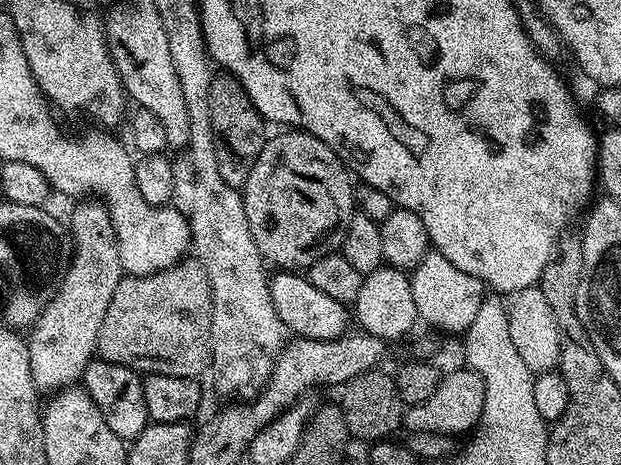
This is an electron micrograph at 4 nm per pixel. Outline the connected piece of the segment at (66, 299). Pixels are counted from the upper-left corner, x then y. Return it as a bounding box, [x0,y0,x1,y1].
[27,200,122,392]

